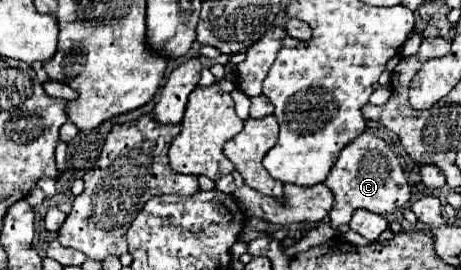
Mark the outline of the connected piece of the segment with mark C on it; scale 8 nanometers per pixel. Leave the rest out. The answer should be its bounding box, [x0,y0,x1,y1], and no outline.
[324,133,412,235]

